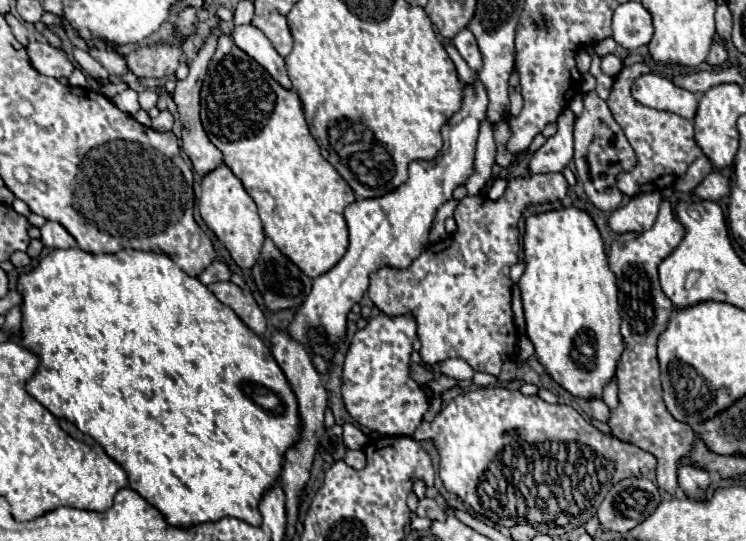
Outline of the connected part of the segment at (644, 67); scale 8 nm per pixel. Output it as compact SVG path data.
M644 62L624 66L620 70L620 74L614 78L614 86L612 86L612 92L608 98L608 106L612 110L614 120L624 130L630 146L636 152L636 166L630 172L618 174L618 178L616 178L618 190L624 192L626 196L636 196L640 192L654 192L654 190L668 188L702 154L702 150L694 138L692 122L688 122L686 118L680 118L676 114L670 114L670 112L648 108L644 104L638 104L638 100L634 100L634 96L632 96L634 80L638 80L638 76L650 74L650 72L652 72L650 66Z

